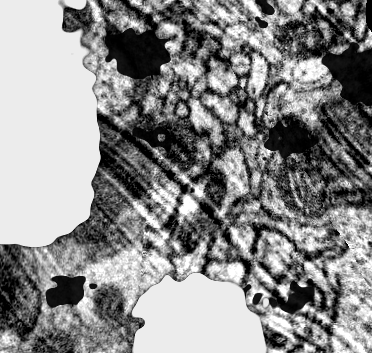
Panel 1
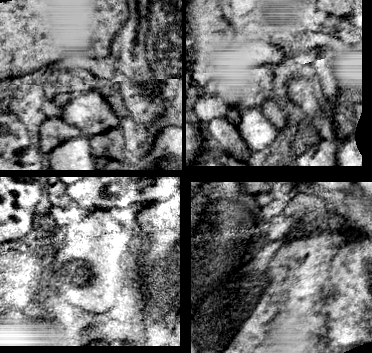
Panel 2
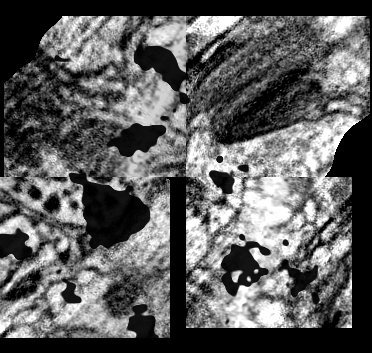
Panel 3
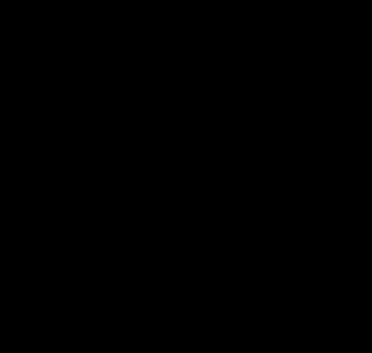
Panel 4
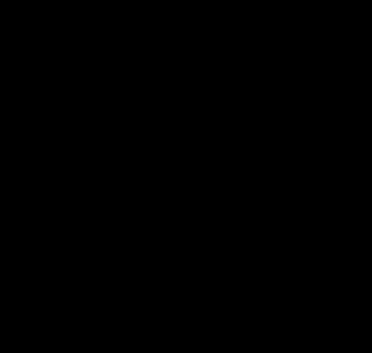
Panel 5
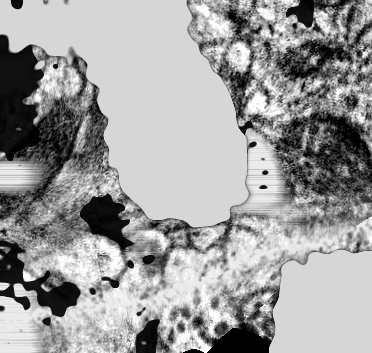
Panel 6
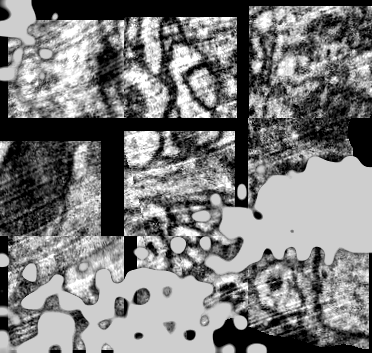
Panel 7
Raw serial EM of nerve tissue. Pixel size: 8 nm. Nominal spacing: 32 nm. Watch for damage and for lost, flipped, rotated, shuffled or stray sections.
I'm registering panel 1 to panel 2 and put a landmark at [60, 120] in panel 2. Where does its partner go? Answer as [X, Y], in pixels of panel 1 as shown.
[270, 280]

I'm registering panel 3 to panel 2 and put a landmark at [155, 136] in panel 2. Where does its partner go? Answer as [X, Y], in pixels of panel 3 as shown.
[164, 160]

